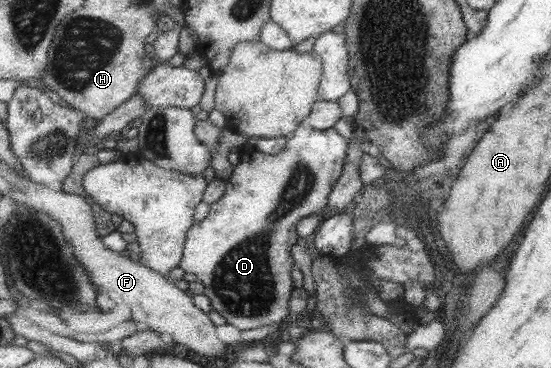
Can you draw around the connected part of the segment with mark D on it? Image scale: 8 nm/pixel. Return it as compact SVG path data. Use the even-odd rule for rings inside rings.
M300 124L292 132L291 137L287 139L284 150L277 155L267 155L259 152L253 152L253 154L245 155L240 152L238 163L233 167L232 173L229 178L225 180L226 187L222 196L210 204L209 212L204 219L198 220L191 226L185 237L185 250L183 260L180 262L180 268L184 272L190 272L195 275L195 278L202 284L203 296L209 299L210 307L221 318L225 318L227 324L235 326L239 330L251 330L251 328L259 328L261 326L269 326L270 324L281 323L281 320L285 320L289 313L289 298L291 298L291 276L289 276L289 270L291 270L291 258L289 258L289 246L293 242L299 240L299 235L295 234L295 225L299 224L300 218L310 214L317 214L321 212L325 206L328 205L328 196L332 192L333 187L340 178L340 174L343 171L344 159L347 157L347 140L337 134L333 127L325 130L313 130L309 127L303 127Z

